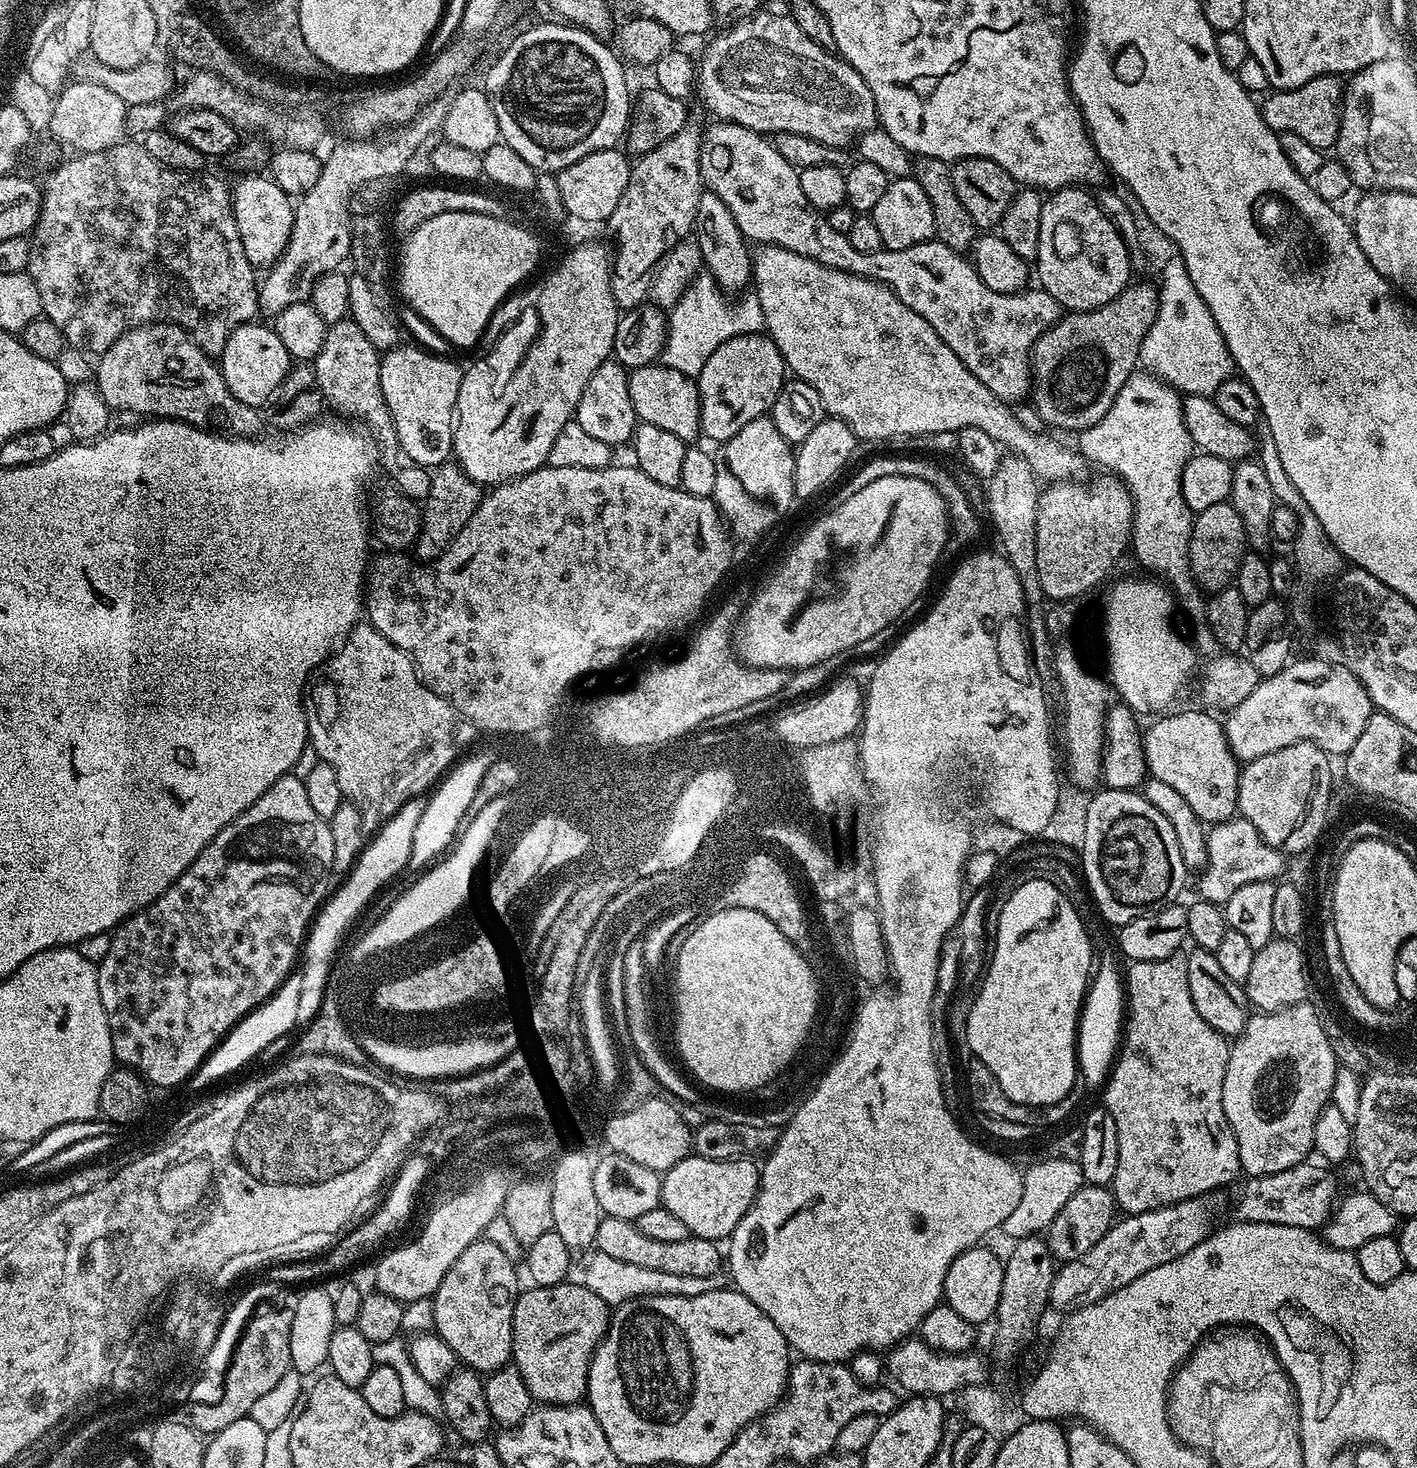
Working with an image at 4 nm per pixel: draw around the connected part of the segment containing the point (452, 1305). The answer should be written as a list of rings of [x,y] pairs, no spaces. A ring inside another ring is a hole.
[[[476,1240],[462,1252],[458,1261],[447,1271],[442,1285],[432,1297],[433,1329],[469,1369],[483,1375],[497,1372],[511,1363],[513,1350],[513,1314],[520,1293],[515,1261],[492,1241]]]

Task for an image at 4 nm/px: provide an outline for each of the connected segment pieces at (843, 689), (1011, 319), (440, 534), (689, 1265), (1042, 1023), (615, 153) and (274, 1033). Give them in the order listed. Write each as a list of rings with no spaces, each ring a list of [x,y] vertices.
[[[833,679],[819,694],[807,697],[796,709],[788,708],[776,720],[780,731],[780,740],[795,750],[814,746],[826,746],[827,743],[847,741],[848,735],[859,729],[864,711],[864,692],[852,680]]]
[[[717,119],[709,128],[705,127],[700,148],[700,166],[701,178],[707,191],[718,194],[718,198],[726,202],[745,240],[757,240],[757,245],[760,246],[773,244],[779,248],[794,250],[794,254],[802,254],[802,258],[814,258],[822,262],[822,266],[852,272],[855,276],[865,276],[867,280],[879,280],[895,296],[902,298],[902,302],[910,306],[914,314],[922,314],[922,318],[926,318],[926,322],[934,326],[938,338],[942,338],[942,342],[946,342],[946,346],[950,346],[950,350],[954,350],[954,354],[962,358],[966,370],[970,370],[970,374],[974,374],[974,378],[978,378],[978,382],[987,386],[998,399],[1020,402],[1029,395],[1030,380],[1026,375],[1026,361],[1030,350],[1037,338],[1047,328],[1057,324],[1062,315],[1060,303],[1043,288],[1032,286],[1014,294],[998,294],[981,282],[971,259],[935,238],[918,246],[906,246],[906,250],[881,250],[874,254],[862,254],[862,250],[854,250],[847,236],[833,230],[827,215],[810,206],[806,193],[802,191],[797,168],[790,166],[790,162],[786,162],[786,158],[778,154],[775,143],[767,135],[746,126]]]
[[[445,462],[432,472],[430,494],[422,501],[423,520],[421,530],[414,545],[414,556],[417,561],[431,562],[439,556],[458,538],[462,526],[470,522],[474,510],[478,510],[482,499],[481,485],[472,481],[462,471],[459,464]]]
[[[607,1215],[598,1226],[594,1248],[595,1251],[608,1254],[621,1262],[691,1278],[715,1276],[721,1271],[719,1268],[722,1268],[722,1248],[717,1241],[689,1234],[682,1242],[658,1242],[654,1238],[646,1238],[646,1234],[638,1231],[633,1221]]]
[[[1024,884],[1012,900],[1008,900],[1008,908],[1004,908],[1004,920],[1000,920],[1000,952],[995,952],[996,964],[992,964],[992,976],[988,976],[988,988],[978,988],[975,993],[973,1009],[970,1010],[969,1020],[966,1022],[966,1038],[969,1039],[969,1050],[975,1059],[984,1064],[987,1075],[1002,1086],[1006,1098],[1019,1104],[1056,1104],[1066,1098],[1072,1087],[1078,1084],[1078,1025],[1080,1009],[1084,1003],[1094,969],[1088,964],[1088,955],[1094,951],[1092,944],[1084,944],[1084,932],[1080,932],[1080,924],[1076,924],[1076,916],[1072,916],[1072,908],[1056,896],[1056,888],[1048,888],[1048,884]]]
[[[615,147],[586,154],[586,158],[578,158],[578,162],[555,173],[558,190],[562,194],[562,206],[569,217],[573,216],[584,224],[603,225],[614,213],[626,191],[627,179],[632,170],[629,157],[620,151],[619,147]]]
[[[294,974],[285,981],[271,999],[260,1004],[249,1015],[246,1015],[228,1032],[213,1049],[211,1055],[204,1060],[198,1071],[188,1081],[188,1086],[198,1092],[218,1080],[238,1071],[250,1060],[262,1053],[268,1046],[272,1045],[278,1038],[288,1033],[296,1024],[302,1010],[302,999],[306,994],[306,988],[298,988],[298,981],[303,978]]]

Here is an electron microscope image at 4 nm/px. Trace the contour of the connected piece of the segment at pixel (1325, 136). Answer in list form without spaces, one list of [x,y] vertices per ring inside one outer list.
[[[1319,76],[1297,88],[1269,91],[1260,104],[1260,113],[1264,115],[1266,126],[1270,126],[1277,134],[1298,134],[1298,138],[1310,142],[1310,146],[1328,150],[1338,138],[1341,103],[1341,77]]]

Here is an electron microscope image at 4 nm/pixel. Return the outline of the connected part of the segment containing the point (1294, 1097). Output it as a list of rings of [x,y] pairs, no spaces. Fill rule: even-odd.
[[[1312,1002],[1295,1004],[1289,1008],[1279,1008],[1276,1012],[1257,1011],[1255,1014],[1249,1015],[1246,1026],[1241,1030],[1240,1035],[1235,1037],[1234,1043],[1231,1045],[1226,1066],[1226,1078],[1222,1082],[1222,1106],[1226,1110],[1226,1118],[1234,1130],[1234,1138],[1238,1142],[1238,1158],[1245,1177],[1278,1174],[1278,1170],[1290,1170],[1309,1159],[1310,1153],[1313,1151],[1314,1122],[1318,1122],[1318,1114],[1322,1114],[1322,1110],[1329,1107],[1337,1067],[1336,1055],[1326,1038],[1326,1030],[1322,1030],[1320,1012],[1312,1005]]]

